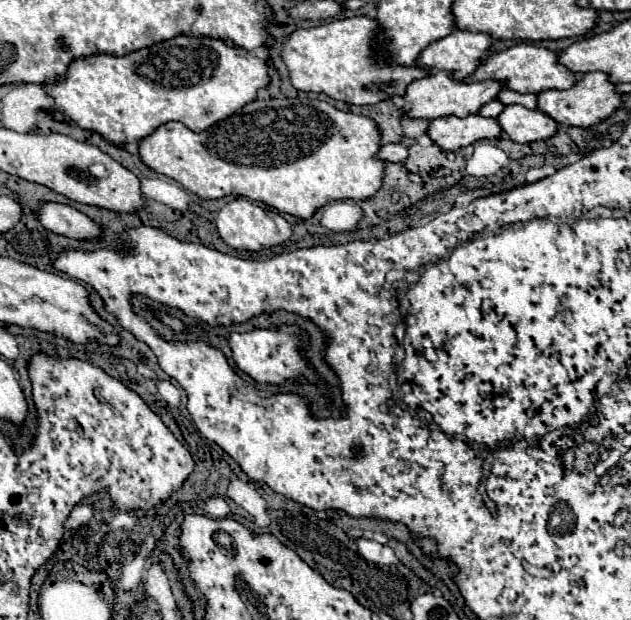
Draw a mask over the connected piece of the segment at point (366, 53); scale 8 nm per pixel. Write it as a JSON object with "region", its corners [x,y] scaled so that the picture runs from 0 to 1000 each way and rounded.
{"region":[[[559,26],[544,32],[528,32],[518,39],[506,39],[496,45],[474,45],[461,52],[448,65],[448,100],[455,103],[461,135],[480,148],[518,152],[528,161],[544,161],[550,168],[597,168],[620,155],[639,155],[645,135],[661,126],[677,123],[677,113],[664,106],[632,106],[610,97],[601,97],[591,84],[591,55],[597,48],[597,35],[578,26]]]}

